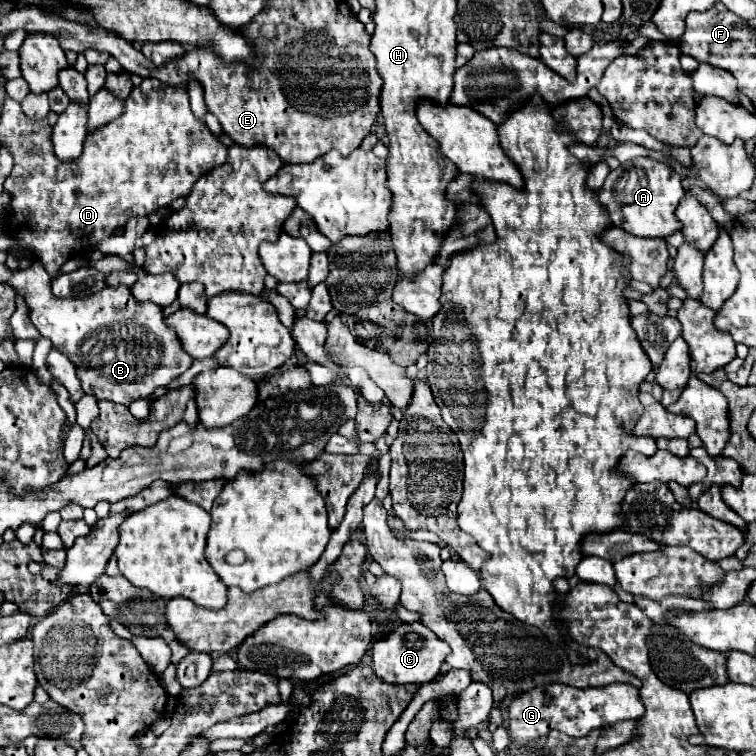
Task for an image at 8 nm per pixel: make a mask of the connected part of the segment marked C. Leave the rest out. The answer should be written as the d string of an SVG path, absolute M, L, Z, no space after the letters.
M420 622L400 624L396 630L384 634L380 640L376 640L372 646L374 672L390 684L432 682L438 676L438 670L442 668L448 654L450 654L450 646L446 642L442 642L432 630L428 630Z

